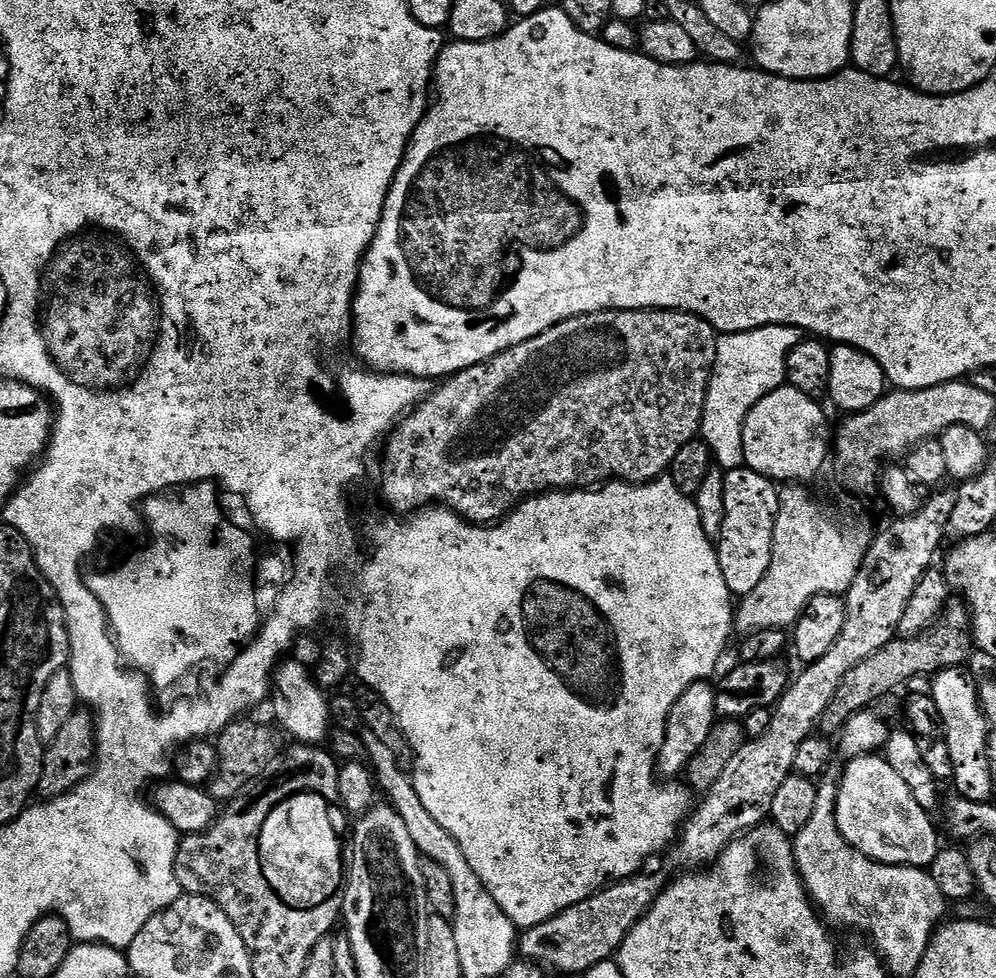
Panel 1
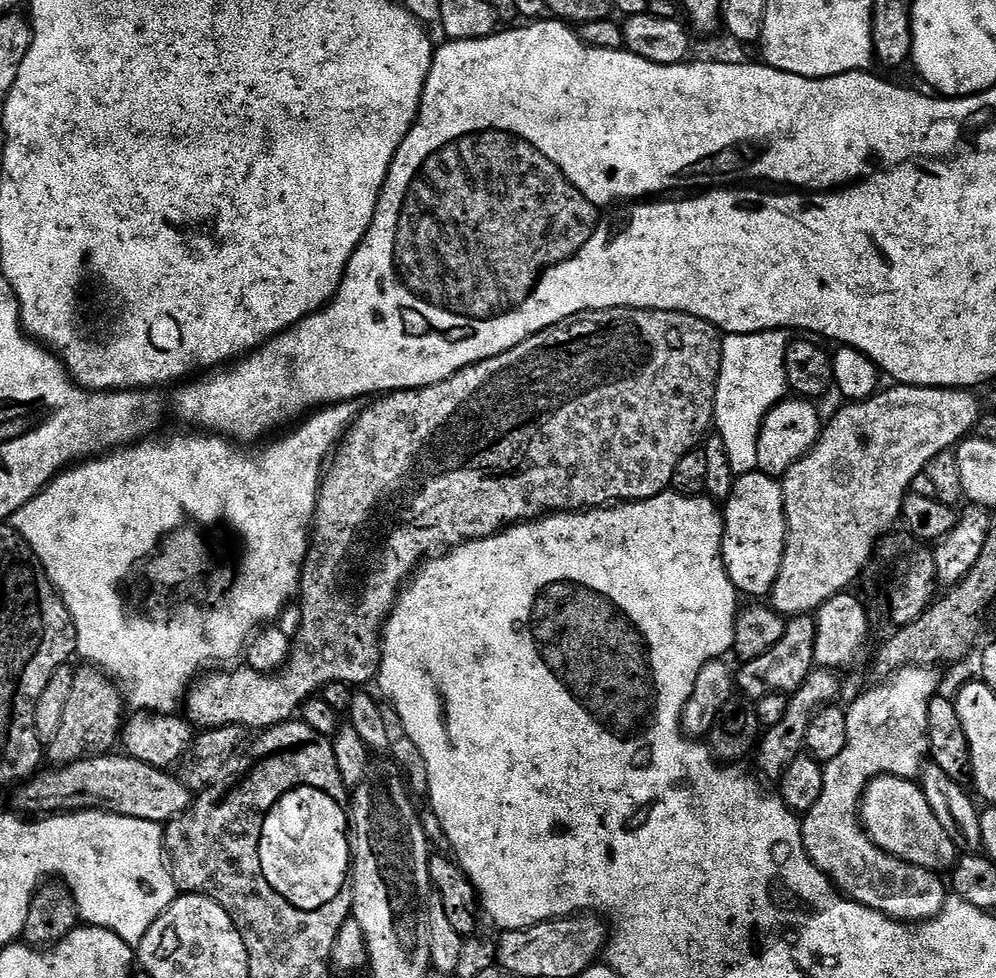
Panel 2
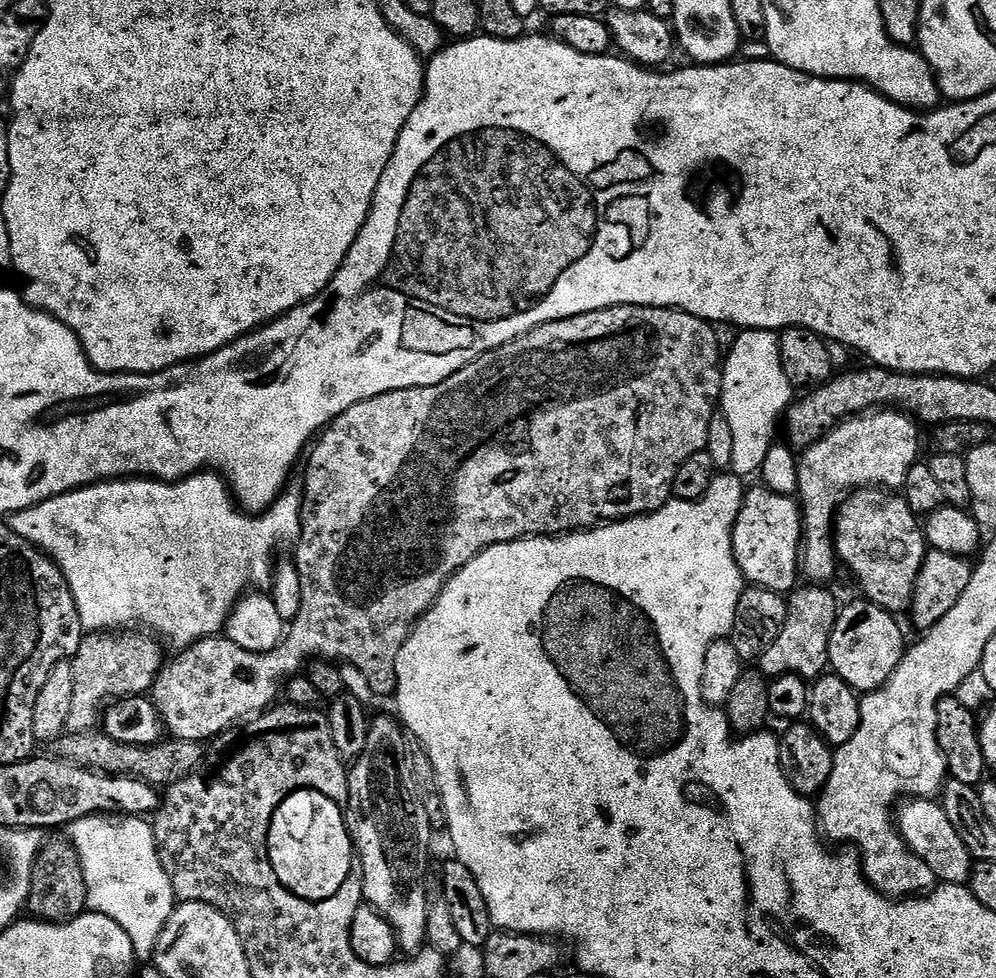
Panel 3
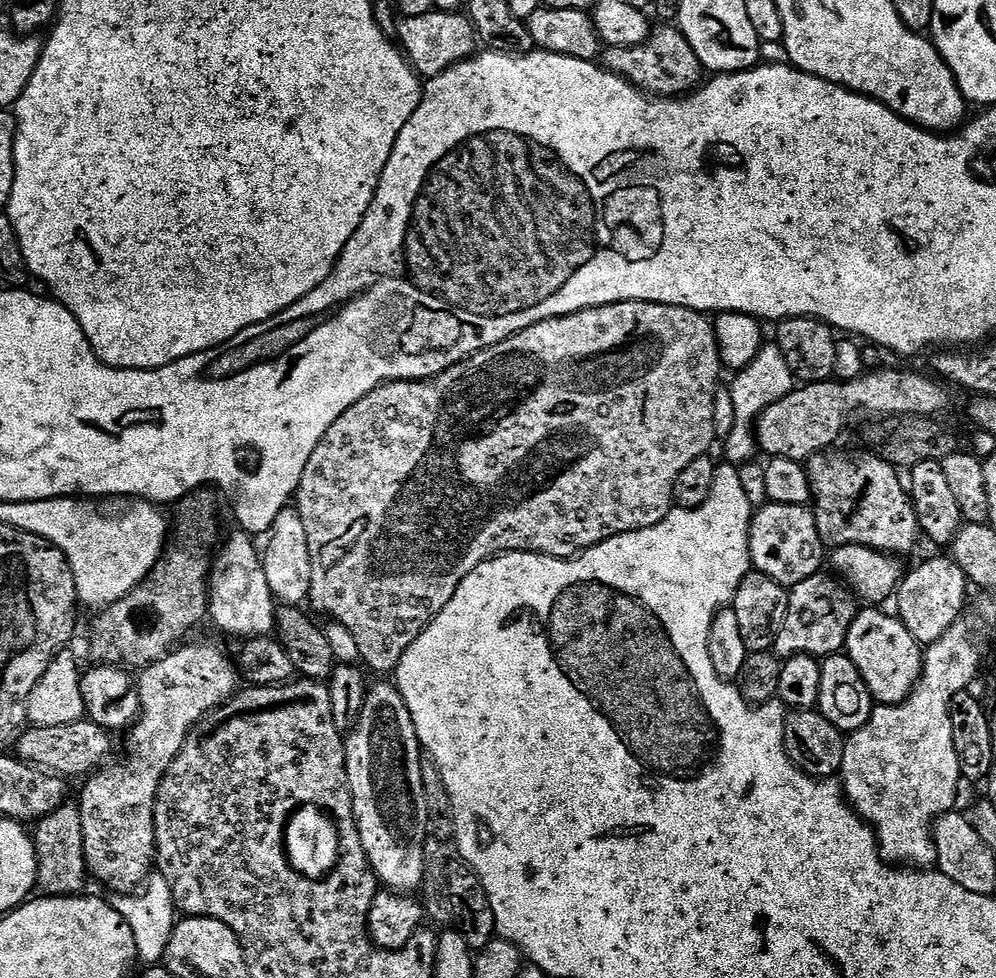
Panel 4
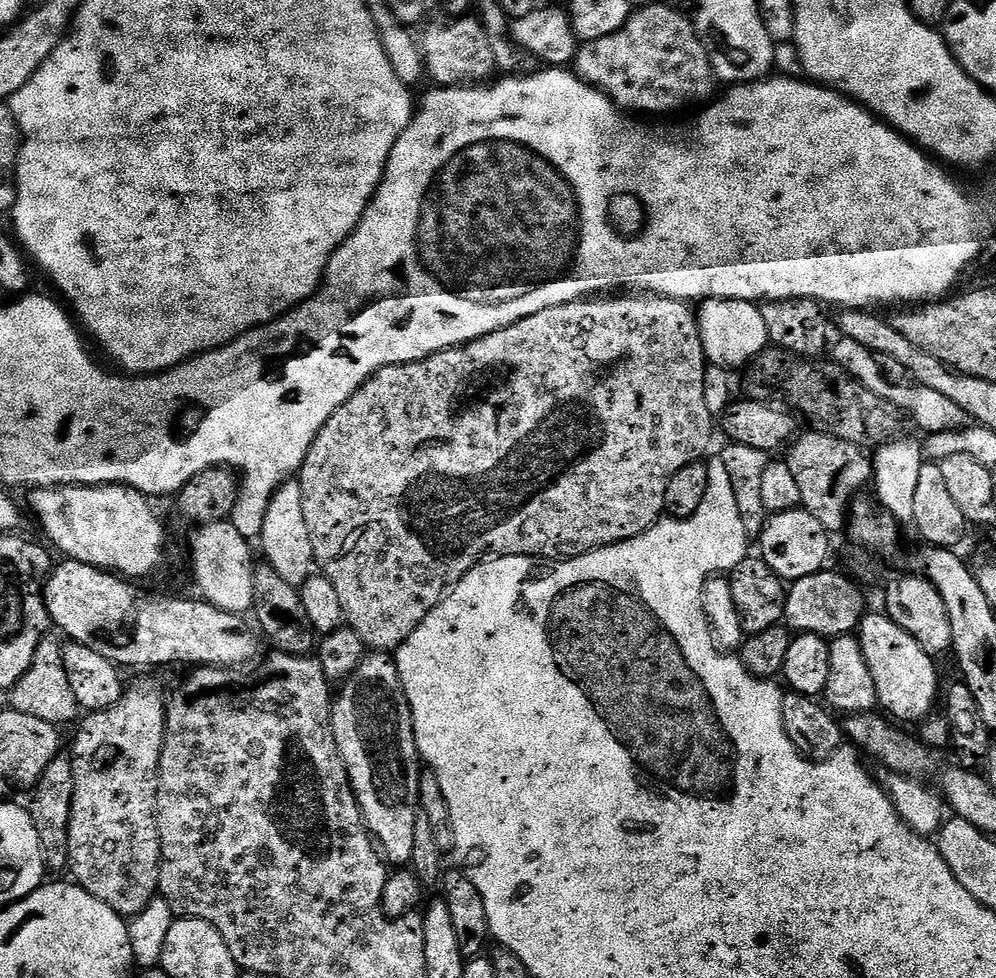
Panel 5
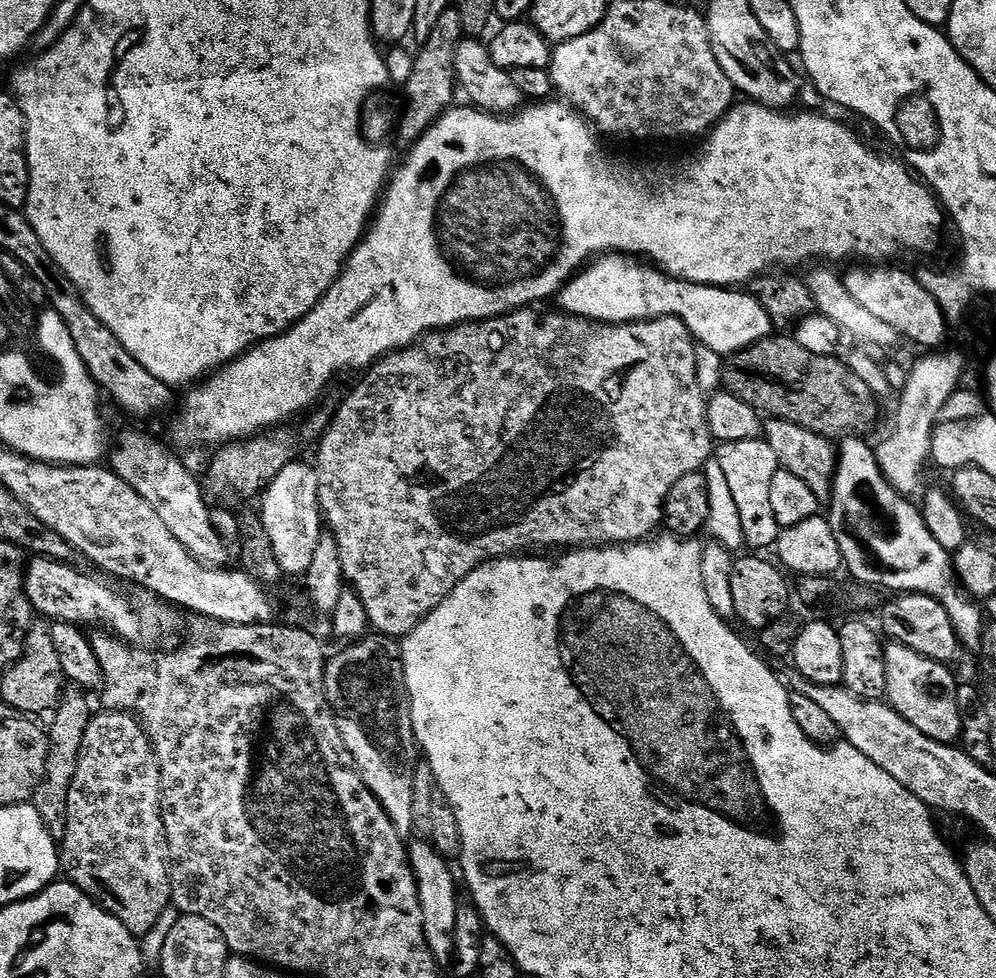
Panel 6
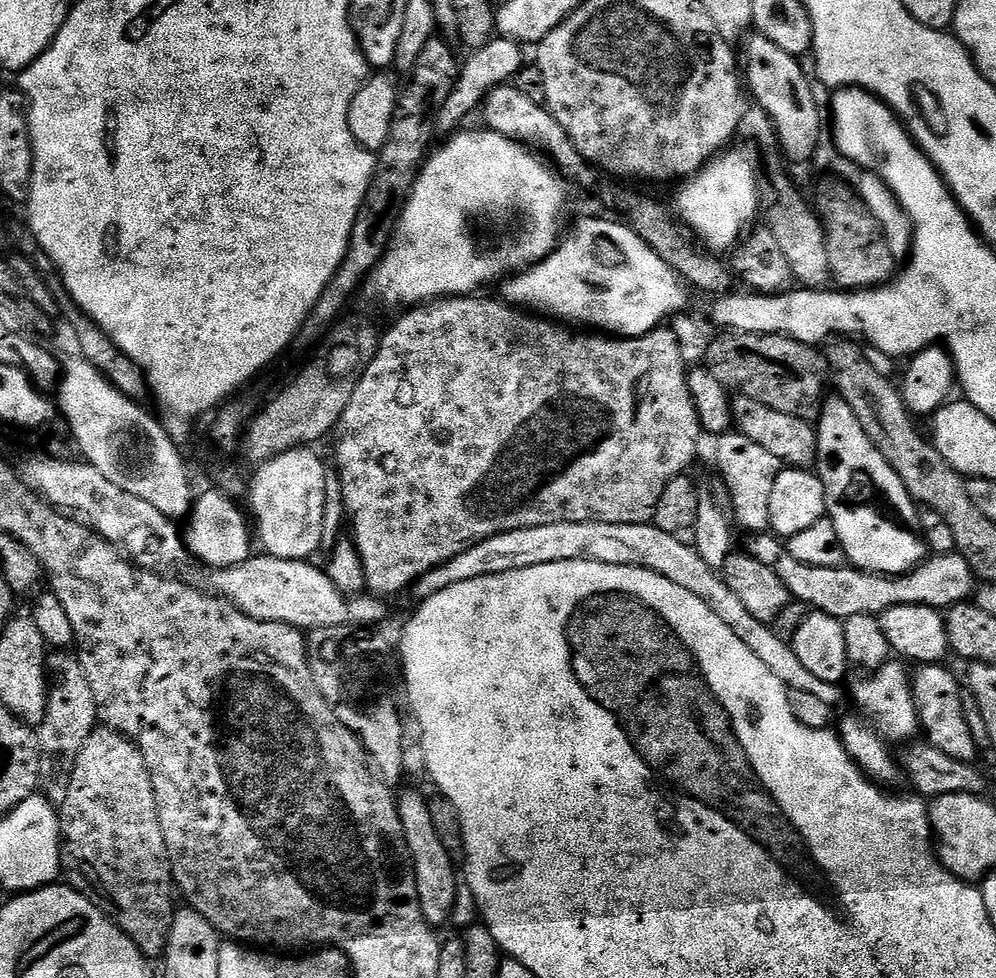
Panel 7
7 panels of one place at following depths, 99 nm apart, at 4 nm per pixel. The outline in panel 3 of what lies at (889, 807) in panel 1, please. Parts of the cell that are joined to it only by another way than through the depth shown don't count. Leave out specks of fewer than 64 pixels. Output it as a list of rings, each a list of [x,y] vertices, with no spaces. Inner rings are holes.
[[[912,798],[898,808],[900,836],[908,843],[912,852],[917,852],[930,870],[934,870],[937,881],[945,884],[967,885],[974,867],[974,857],[966,846],[952,817],[946,814],[943,803],[932,798]]]

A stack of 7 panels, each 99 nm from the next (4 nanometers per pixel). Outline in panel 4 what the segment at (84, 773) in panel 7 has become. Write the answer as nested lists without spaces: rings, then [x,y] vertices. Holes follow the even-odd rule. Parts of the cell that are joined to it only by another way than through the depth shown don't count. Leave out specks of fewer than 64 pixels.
[[[188,644],[177,647],[157,664],[143,669],[138,676],[140,715],[132,725],[128,736],[128,757],[121,764],[105,763],[83,781],[78,807],[82,814],[82,842],[84,857],[88,863],[91,879],[105,884],[112,894],[132,894],[143,889],[154,872],[156,858],[156,828],[154,806],[160,779],[168,773],[169,766],[182,750],[186,738],[193,728],[209,712],[228,703],[238,691],[237,669],[212,644]]]

